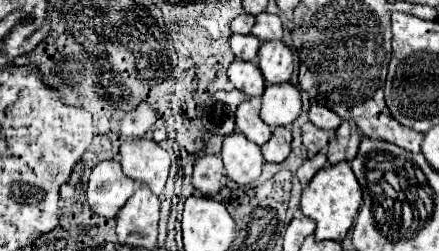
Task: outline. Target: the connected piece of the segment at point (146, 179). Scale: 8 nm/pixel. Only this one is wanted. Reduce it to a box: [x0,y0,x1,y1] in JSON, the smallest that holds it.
[119,139,169,195]

